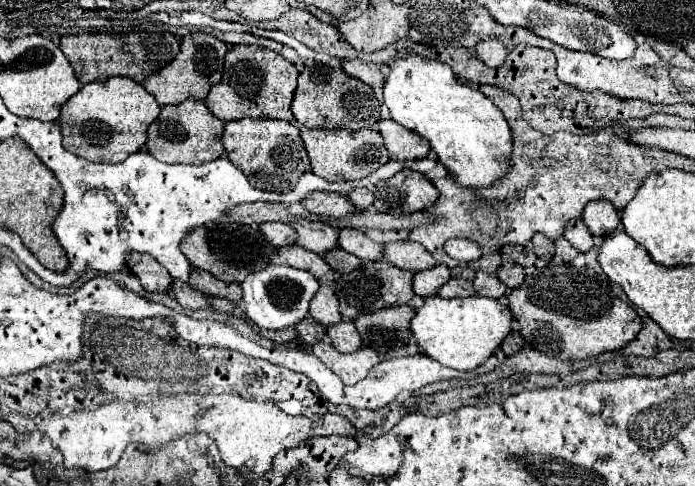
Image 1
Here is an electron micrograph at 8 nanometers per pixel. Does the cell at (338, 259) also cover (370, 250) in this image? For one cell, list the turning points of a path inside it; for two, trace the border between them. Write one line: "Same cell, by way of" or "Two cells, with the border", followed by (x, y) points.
Two cells, with the border (338, 246), (342, 247), (345, 251), (347, 251), (347, 253), (352, 253), (353, 255), (359, 257), (359, 259), (364, 260)

